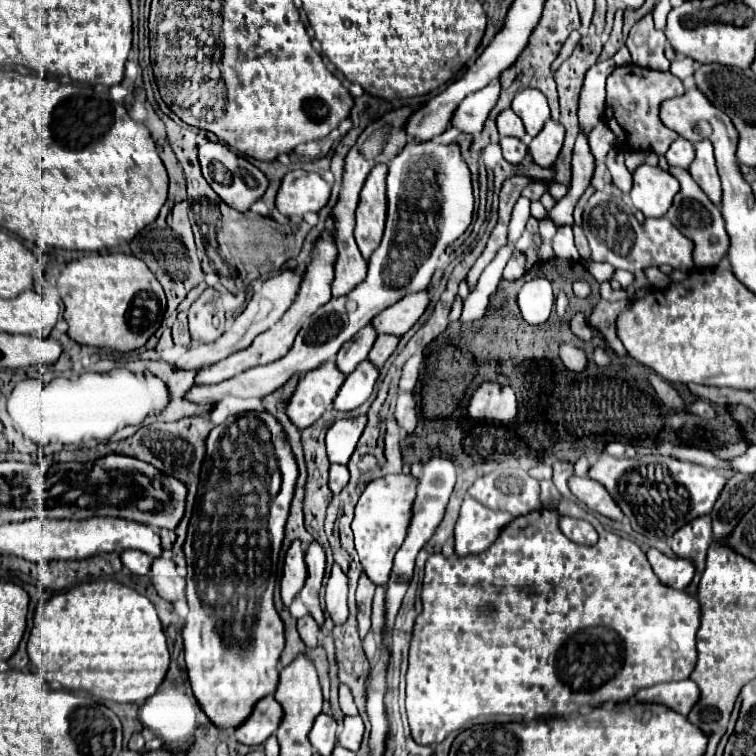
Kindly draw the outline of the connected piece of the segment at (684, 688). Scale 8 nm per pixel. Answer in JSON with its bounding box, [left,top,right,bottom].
[637,681,699,715]

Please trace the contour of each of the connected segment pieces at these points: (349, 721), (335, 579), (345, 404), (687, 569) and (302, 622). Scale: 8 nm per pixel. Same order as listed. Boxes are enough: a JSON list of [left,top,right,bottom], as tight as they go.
[[339,717,363,753],[325,563,349,625],[333,361,379,411],[646,549,695,589],[297,615,319,647]]

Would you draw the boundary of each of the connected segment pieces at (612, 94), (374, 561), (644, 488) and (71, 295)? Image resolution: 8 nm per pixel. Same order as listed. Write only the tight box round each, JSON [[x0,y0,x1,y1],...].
[[603,63,683,155],[351,475,417,587],[589,453,725,541],[57,253,167,351]]

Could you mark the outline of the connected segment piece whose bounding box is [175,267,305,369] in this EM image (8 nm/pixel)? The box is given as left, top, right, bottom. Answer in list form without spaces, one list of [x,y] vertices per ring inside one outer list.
[[[287,267],[283,269],[279,275],[267,279],[259,291],[255,291],[255,295],[251,297],[251,301],[247,303],[245,311],[233,321],[233,325],[215,341],[215,343],[207,343],[207,345],[199,345],[199,347],[193,347],[189,349],[185,355],[181,355],[177,361],[175,361],[175,367],[177,369],[201,369],[201,367],[209,367],[225,357],[229,357],[231,353],[235,351],[241,351],[245,347],[249,347],[249,343],[263,331],[267,331],[269,327],[273,327],[281,317],[283,313],[291,307],[291,303],[295,301],[295,295],[299,293],[299,287],[303,283],[303,269],[299,267]]]

